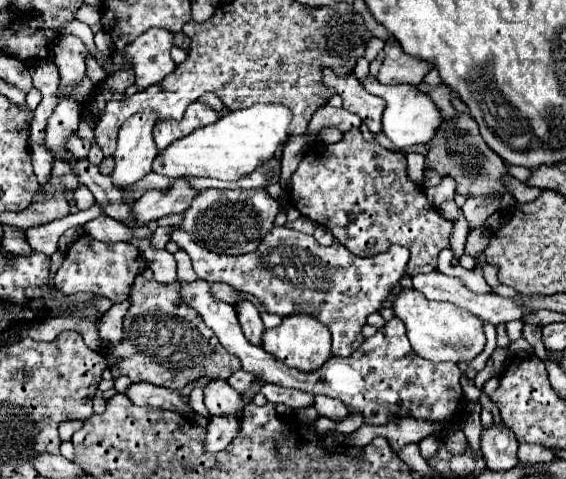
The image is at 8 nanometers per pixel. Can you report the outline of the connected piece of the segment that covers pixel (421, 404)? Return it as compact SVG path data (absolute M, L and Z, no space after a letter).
M197 280L191 284L181 282L181 296L201 314L205 324L223 344L223 348L227 348L241 360L243 370L261 376L265 382L305 390L313 396L325 394L331 398L341 398L349 412L363 412L367 424L385 424L387 420L401 416L401 410L409 410L413 418L431 420L447 420L459 412L463 396L459 384L461 370L457 368L457 364L451 362L435 364L417 356L405 336L405 326L399 318L387 322L375 336L365 338L359 350L355 350L349 358L331 356L331 360L327 360L319 370L299 372L297 368L287 368L283 362L275 360L275 356L265 352L261 346L253 346L251 342L247 342L243 330L239 328L235 308L217 302L209 292L209 286L211 284L205 280Z

